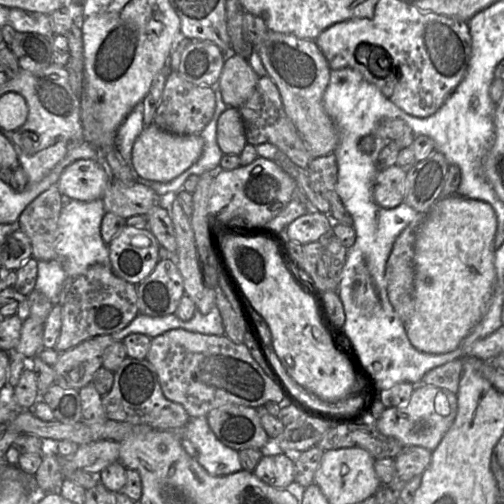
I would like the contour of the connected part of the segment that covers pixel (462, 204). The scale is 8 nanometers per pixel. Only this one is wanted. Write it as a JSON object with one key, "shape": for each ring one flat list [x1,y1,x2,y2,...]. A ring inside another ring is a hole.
{"shape":[[457,194,442,197,424,215,416,232,414,312,405,324,408,339,420,352,443,354,457,349,485,314,495,286,496,214,487,202]]}

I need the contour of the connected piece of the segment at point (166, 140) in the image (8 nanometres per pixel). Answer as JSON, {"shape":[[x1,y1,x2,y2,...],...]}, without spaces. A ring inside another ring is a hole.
{"shape":[[151,123,144,127,133,145,131,167,138,178,166,183,190,168,200,158,203,146,200,134,172,134]]}

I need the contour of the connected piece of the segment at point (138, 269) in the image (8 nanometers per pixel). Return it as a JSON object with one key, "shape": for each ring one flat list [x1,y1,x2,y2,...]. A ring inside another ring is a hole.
{"shape":[[125,226,107,247,114,275,134,285,149,276,160,260,160,245,148,228]]}

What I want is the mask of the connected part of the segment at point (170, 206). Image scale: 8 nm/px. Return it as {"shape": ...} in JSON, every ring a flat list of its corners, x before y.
{"shape":[[175,195,166,199,166,207,175,230,176,266,183,279,184,294,194,302,202,314,206,315,216,306,215,291,204,283,190,217,184,213]]}

